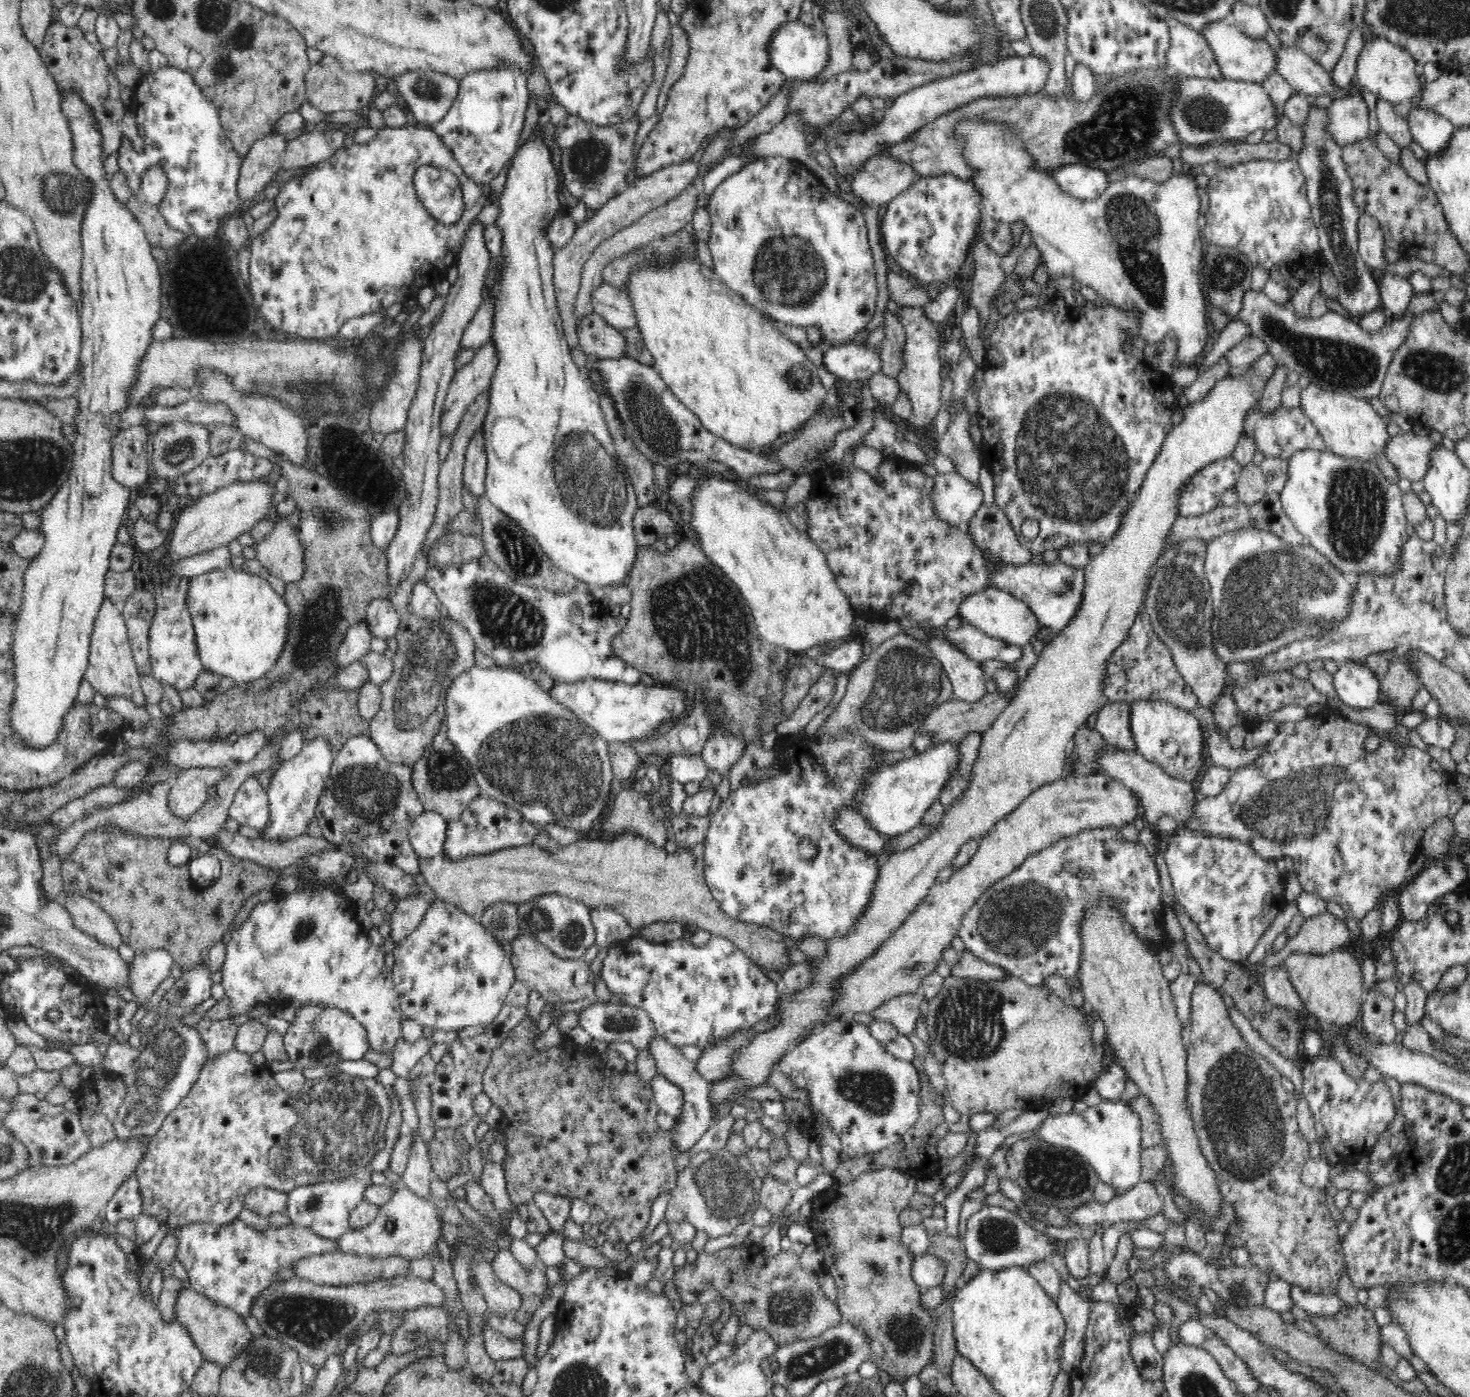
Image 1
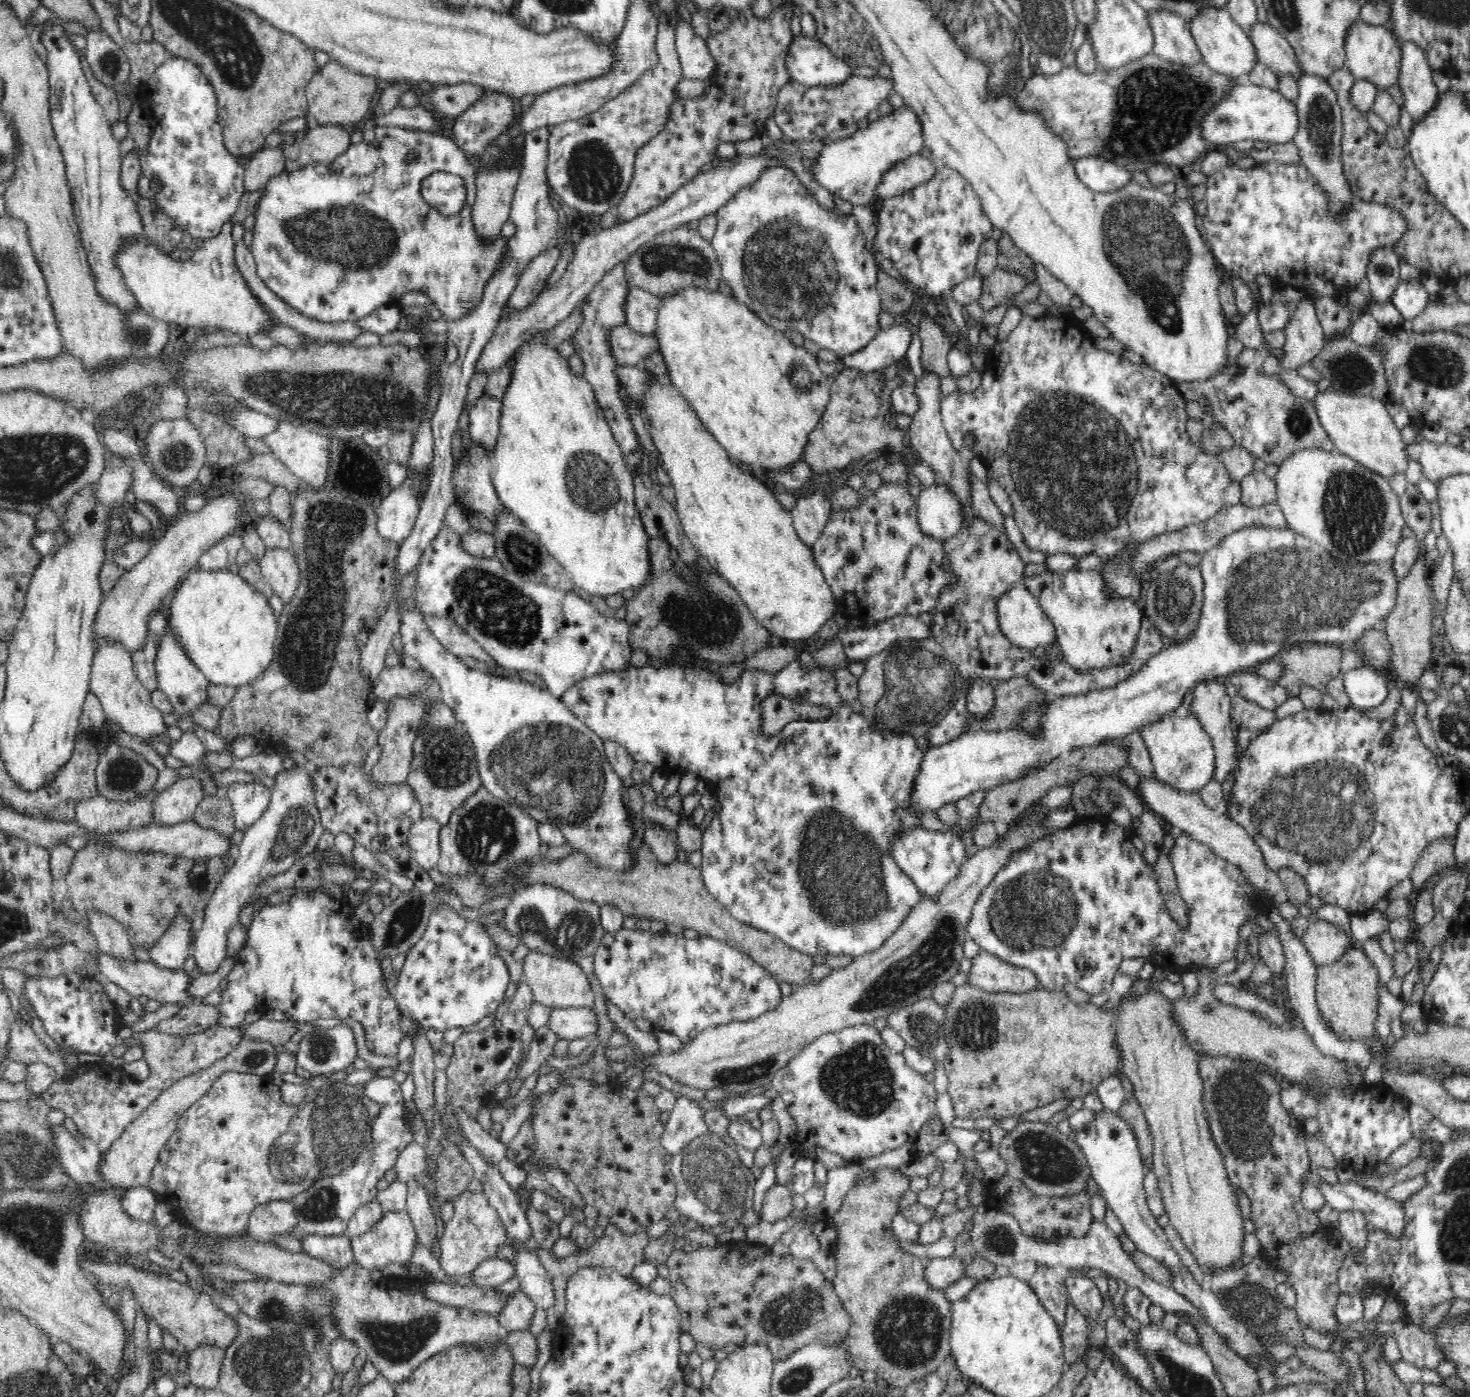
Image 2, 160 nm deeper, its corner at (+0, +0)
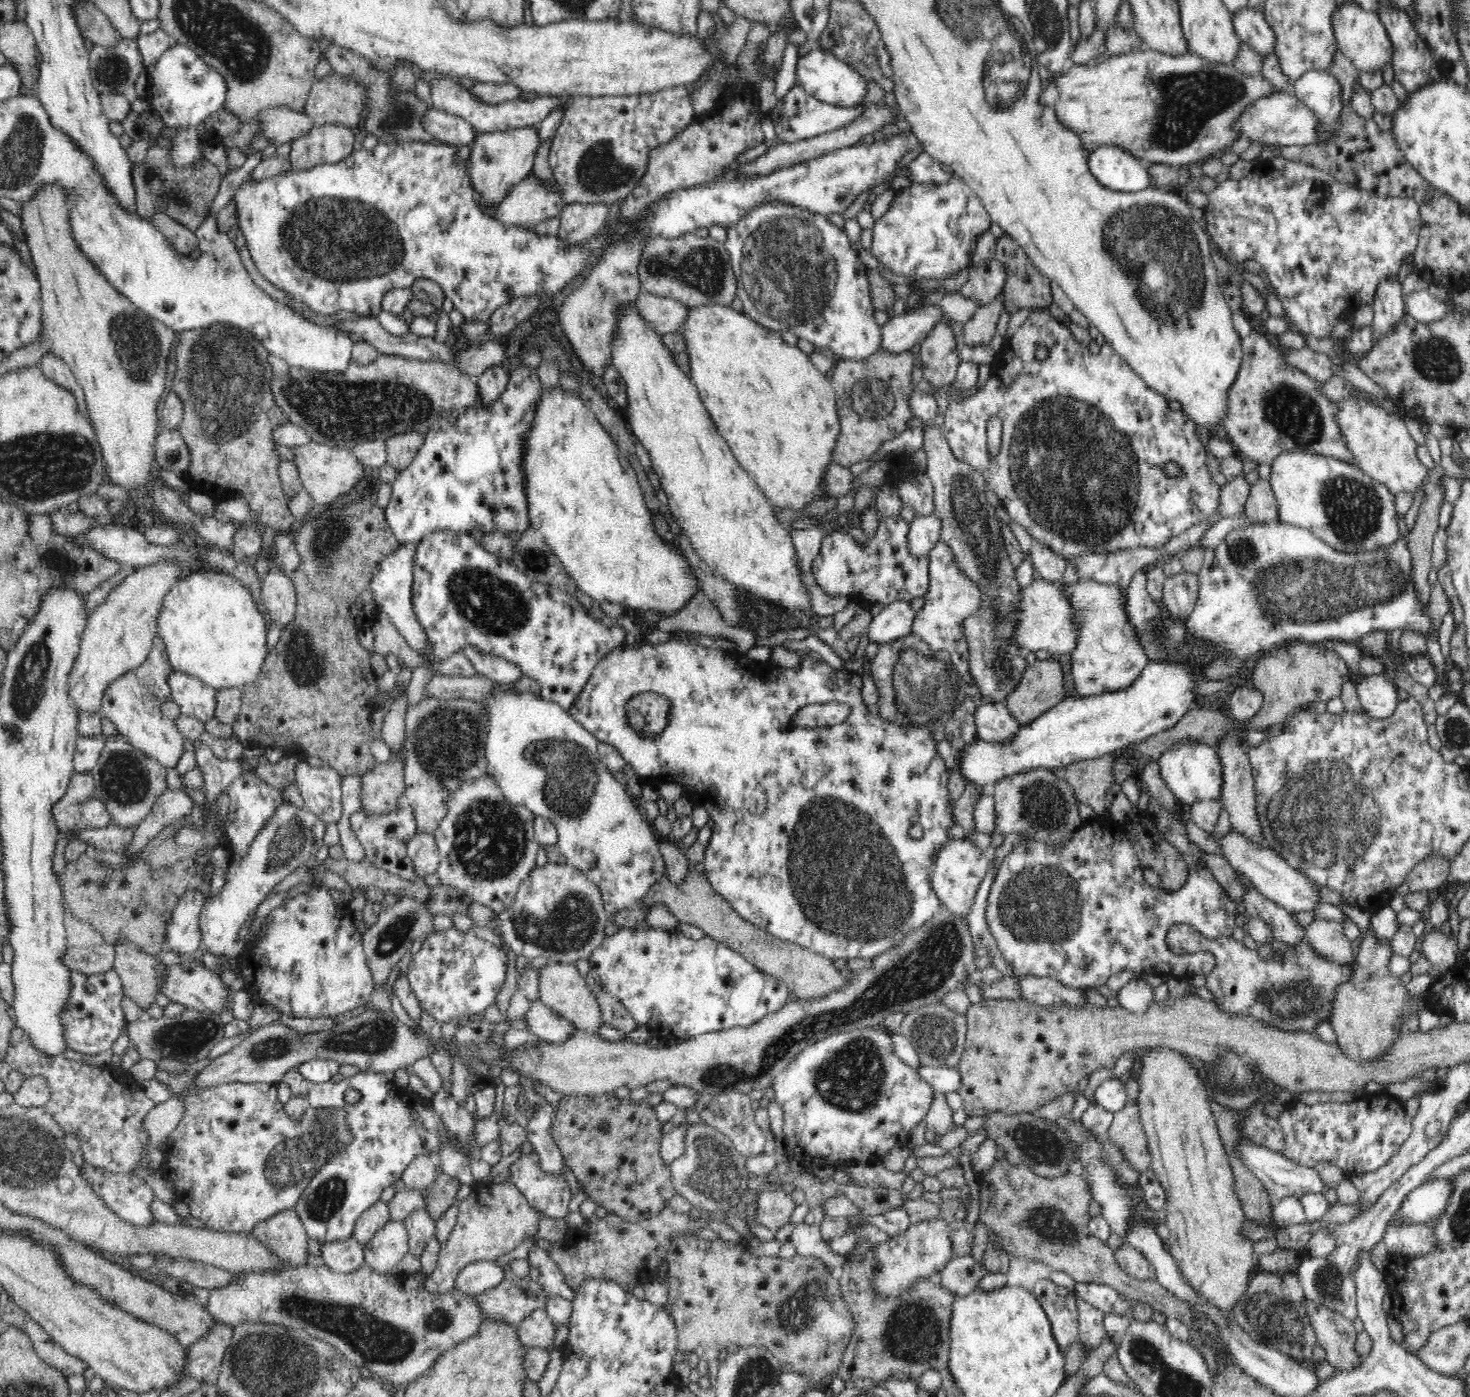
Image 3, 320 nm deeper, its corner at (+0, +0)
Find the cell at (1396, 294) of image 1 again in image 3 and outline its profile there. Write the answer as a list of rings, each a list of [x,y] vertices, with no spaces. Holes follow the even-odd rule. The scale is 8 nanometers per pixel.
[[[1426,289],[1410,293],[1404,299],[1404,305],[1406,315],[1424,324],[1443,320],[1448,312],[1444,301],[1435,298]]]

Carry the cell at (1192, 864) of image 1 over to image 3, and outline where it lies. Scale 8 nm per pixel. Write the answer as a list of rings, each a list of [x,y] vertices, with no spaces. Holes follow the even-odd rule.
[[[1097,817],[1092,820],[1086,820],[1084,821],[1084,824],[1082,824],[1076,832],[1073,833],[1072,838],[1069,840],[1064,840],[1060,842],[1048,842],[1048,841],[1040,841],[1040,840],[1034,840],[1034,839],[1028,839],[1026,841],[1020,841],[1016,846],[1011,850],[1009,854],[1006,854],[1003,862],[1001,863],[1001,867],[999,868],[998,872],[995,874],[995,878],[993,880],[993,883],[991,884],[989,896],[987,898],[987,906],[985,908],[985,918],[987,920],[987,924],[989,926],[989,929],[991,930],[992,936],[994,939],[996,939],[998,950],[1002,953],[1002,956],[1004,956],[1004,960],[1010,964],[1012,967],[1013,972],[1015,973],[1015,976],[1048,976],[1050,978],[1056,979],[1062,983],[1065,987],[1072,987],[1073,989],[1094,989],[1096,986],[1102,986],[1103,984],[1106,984],[1106,981],[1110,976],[1114,974],[1118,974],[1119,972],[1124,972],[1124,970],[1131,970],[1134,973],[1140,973],[1140,974],[1148,974],[1151,978],[1154,980],[1166,978],[1169,976],[1174,976],[1176,978],[1192,978],[1195,974],[1204,974],[1207,975],[1214,967],[1215,967],[1215,958],[1212,953],[1208,951],[1198,951],[1198,966],[1190,966],[1190,964],[1194,964],[1194,962],[1190,962],[1190,958],[1194,960],[1194,956],[1191,954],[1185,954],[1184,956],[1176,956],[1176,954],[1172,954],[1168,948],[1166,948],[1166,932],[1168,932],[1168,928],[1170,926],[1174,926],[1174,924],[1189,924],[1190,926],[1194,926],[1200,934],[1202,934],[1203,937],[1206,937],[1210,940],[1218,939],[1219,937],[1232,937],[1232,931],[1234,928],[1239,925],[1242,920],[1240,919],[1239,912],[1236,909],[1236,902],[1234,902],[1228,895],[1227,892],[1222,888],[1222,885],[1213,877],[1213,874],[1210,872],[1210,869],[1205,866],[1205,862],[1203,862],[1199,858],[1201,862],[1201,867],[1198,869],[1190,869],[1190,866],[1188,866],[1188,880],[1186,880],[1186,884],[1182,886],[1182,888],[1179,888],[1177,891],[1166,891],[1164,890],[1164,887],[1160,886],[1152,886],[1146,880],[1144,879],[1144,872],[1142,871],[1144,866],[1141,864],[1139,856],[1136,854],[1134,845],[1132,845],[1131,840],[1128,838],[1127,832],[1124,829],[1124,825],[1121,825],[1117,823],[1117,821],[1114,821],[1110,817]]]

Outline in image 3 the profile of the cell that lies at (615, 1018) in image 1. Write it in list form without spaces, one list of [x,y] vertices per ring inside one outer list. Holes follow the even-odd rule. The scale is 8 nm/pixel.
[[[540,998],[536,999],[528,1012],[523,1016],[527,1030],[535,1034],[539,1040],[549,1043],[564,1042],[576,1028],[563,1016],[552,1010]]]

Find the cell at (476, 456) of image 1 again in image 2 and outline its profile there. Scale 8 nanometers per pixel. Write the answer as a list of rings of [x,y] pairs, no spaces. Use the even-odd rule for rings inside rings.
[[[483,393],[469,408],[468,432],[472,442],[493,454],[500,428],[501,400]]]

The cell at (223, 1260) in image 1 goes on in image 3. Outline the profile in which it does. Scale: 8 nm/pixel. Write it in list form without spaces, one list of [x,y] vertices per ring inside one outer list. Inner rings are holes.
[[[353,1236],[336,1242],[322,1242],[321,1256],[333,1272],[349,1274],[360,1269],[364,1262],[364,1249]]]

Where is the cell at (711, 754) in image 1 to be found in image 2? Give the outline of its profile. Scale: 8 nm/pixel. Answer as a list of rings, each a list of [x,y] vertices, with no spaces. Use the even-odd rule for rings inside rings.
[[[795,660],[790,662],[790,665],[786,666],[784,670],[780,670],[778,672],[763,672],[762,670],[746,670],[744,675],[738,676],[738,680],[734,682],[734,684],[724,684],[721,682],[721,676],[718,674],[718,670],[712,670],[707,668],[707,666],[703,666],[702,664],[662,664],[660,668],[655,668],[652,664],[646,664],[642,666],[642,668],[636,668],[636,666],[628,666],[628,668],[624,668],[622,672],[602,672],[602,674],[596,676],[590,676],[589,678],[580,680],[575,686],[568,688],[567,692],[562,694],[560,699],[563,704],[570,709],[573,714],[576,716],[576,719],[580,720],[580,722],[586,724],[588,728],[592,730],[603,742],[604,741],[615,741],[618,744],[626,747],[626,750],[631,754],[634,762],[647,762],[652,766],[655,766],[658,769],[660,774],[665,774],[668,777],[668,772],[674,772],[674,770],[679,770],[680,772],[695,772],[701,778],[702,785],[706,782],[710,782],[710,784],[714,784],[716,790],[714,790],[714,795],[716,795],[716,799],[718,800],[718,805],[720,806],[720,812],[717,817],[714,818],[712,824],[708,825],[707,828],[703,832],[703,842],[700,849],[702,855],[702,862],[699,869],[701,870],[701,877],[703,878],[704,884],[708,887],[710,894],[716,897],[716,900],[720,902],[720,904],[724,905],[734,916],[742,923],[746,923],[747,925],[753,926],[757,929],[762,929],[767,931],[768,933],[774,934],[780,941],[784,942],[788,947],[795,948],[797,951],[801,953],[818,956],[818,954],[826,954],[830,955],[839,955],[845,954],[846,956],[851,957],[860,957],[862,954],[866,952],[872,952],[873,949],[880,948],[882,944],[890,937],[894,932],[896,932],[896,928],[900,926],[901,921],[904,920],[904,916],[908,916],[908,910],[912,908],[914,904],[921,897],[924,897],[925,894],[921,893],[920,890],[916,888],[916,883],[898,866],[898,863],[892,859],[892,849],[890,849],[890,844],[892,844],[892,838],[896,838],[896,836],[901,836],[904,830],[908,830],[908,828],[916,828],[916,826],[921,826],[922,818],[920,815],[916,816],[914,811],[909,810],[909,800],[910,800],[910,793],[913,792],[913,781],[916,780],[916,772],[917,769],[920,768],[920,762],[922,758],[924,758],[925,747],[923,744],[919,744],[916,741],[916,738],[912,738],[912,736],[891,736],[890,734],[882,734],[876,729],[875,724],[871,724],[864,720],[861,714],[856,714],[852,711],[850,706],[846,706],[846,704],[842,704],[843,699],[838,695],[837,692],[837,681],[835,678],[835,670],[826,669],[823,670],[810,670],[807,672],[803,669],[800,662]],[[773,693],[776,695],[782,695],[782,697],[792,701],[797,697],[808,697],[807,702],[811,704],[816,704],[817,706],[821,706],[821,708],[830,708],[832,709],[832,715],[826,721],[795,721],[790,722],[784,726],[784,729],[775,736],[765,736],[762,731],[762,702],[767,698],[770,697]]]

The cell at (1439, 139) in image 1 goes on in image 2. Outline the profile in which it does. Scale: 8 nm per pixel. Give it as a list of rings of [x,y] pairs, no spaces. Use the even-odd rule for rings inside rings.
[[[1416,43],[1401,45],[1401,69],[1399,87],[1404,94],[1404,104],[1413,121],[1426,119],[1439,100],[1438,88],[1432,82],[1433,69],[1426,51]]]

